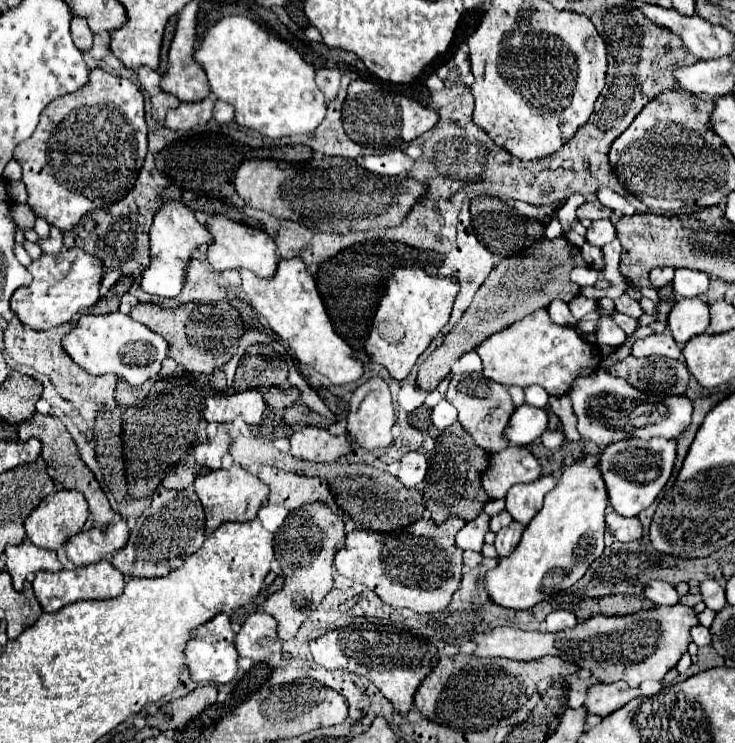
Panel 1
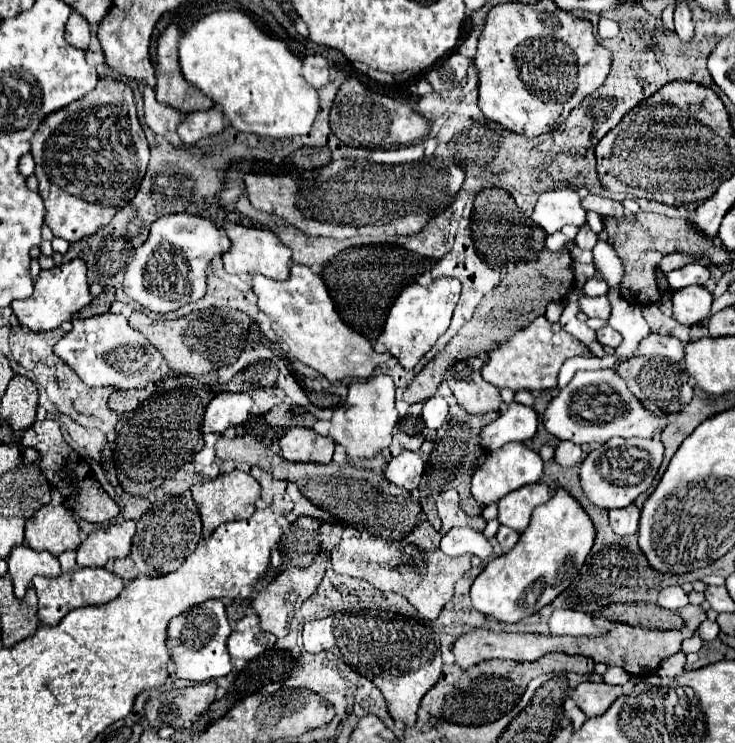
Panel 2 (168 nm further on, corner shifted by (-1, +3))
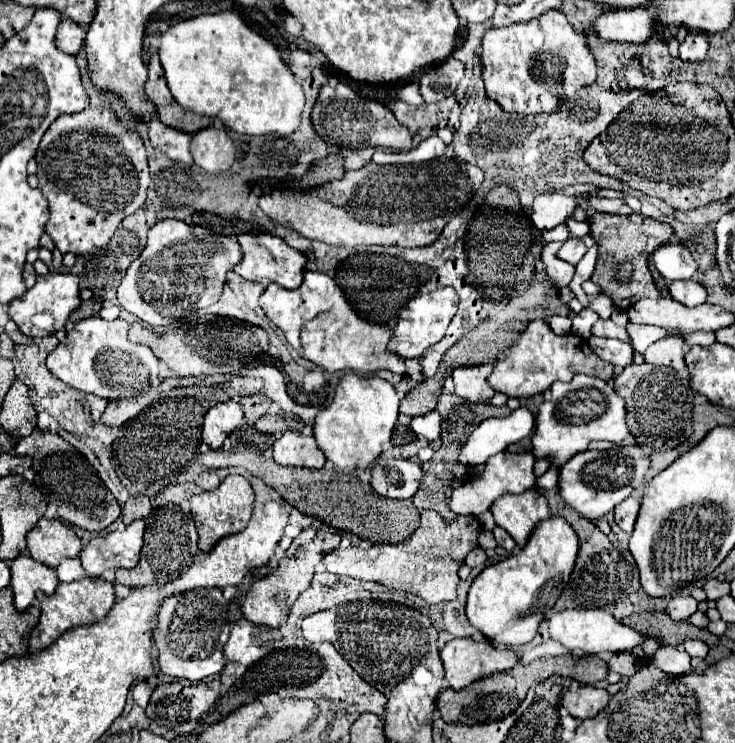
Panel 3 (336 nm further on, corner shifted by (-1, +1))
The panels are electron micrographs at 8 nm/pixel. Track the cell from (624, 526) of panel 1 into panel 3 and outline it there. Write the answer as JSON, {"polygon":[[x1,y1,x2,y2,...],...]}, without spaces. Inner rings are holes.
{"polygon":[[627,497,627,501,623,501,615,507,615,521,625,533,633,531,639,507,641,507,641,499,635,499,635,497]]}

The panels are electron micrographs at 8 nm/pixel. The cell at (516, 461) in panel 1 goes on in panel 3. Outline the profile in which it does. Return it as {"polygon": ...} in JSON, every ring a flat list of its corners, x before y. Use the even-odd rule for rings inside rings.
{"polygon":[[501,451,501,453,493,455,485,463,485,471,483,471,481,479,477,479,477,481,475,479,469,479,459,489,453,489,447,505,449,505,449,509,453,513,459,513,459,515,481,515,503,493,523,493,523,491,531,489,535,485,533,465,535,465,535,459,531,457,531,453,509,453,509,451]]}

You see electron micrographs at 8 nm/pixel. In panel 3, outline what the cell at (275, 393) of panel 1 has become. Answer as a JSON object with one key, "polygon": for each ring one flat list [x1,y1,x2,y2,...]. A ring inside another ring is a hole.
{"polygon":[[255,393,255,395,249,395,249,397,241,397,239,403,243,405,245,421,247,421,249,425,253,425,253,423,257,425,257,421,261,419,259,417,267,413,267,409,269,409,269,405,271,405,271,399,265,397,263,393]]}

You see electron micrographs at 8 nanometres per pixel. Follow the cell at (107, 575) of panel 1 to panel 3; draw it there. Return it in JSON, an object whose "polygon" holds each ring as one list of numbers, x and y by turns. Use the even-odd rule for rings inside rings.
{"polygon":[[85,577,81,581,61,583,53,595,37,593,37,599,41,603,41,621,31,631,27,655,39,653,41,649,47,649,55,639,59,639,65,631,69,631,73,627,93,625,97,621,103,621,115,603,115,589,113,589,113,583,109,583,101,577,93,577,93,579]]}

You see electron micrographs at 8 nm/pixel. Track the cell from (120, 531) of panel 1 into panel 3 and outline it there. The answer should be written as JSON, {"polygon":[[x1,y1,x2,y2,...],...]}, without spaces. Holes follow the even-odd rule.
{"polygon":[[137,519,123,531,111,531,105,537,91,539,81,551,83,569,89,577,101,577,107,569,131,569,139,563,145,535,145,521]]}

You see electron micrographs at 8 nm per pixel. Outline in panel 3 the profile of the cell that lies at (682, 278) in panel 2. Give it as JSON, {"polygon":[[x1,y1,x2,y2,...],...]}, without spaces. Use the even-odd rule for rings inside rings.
{"polygon":[[667,241,653,253,653,263,657,271,667,279,693,279,697,277,697,263,683,241]]}

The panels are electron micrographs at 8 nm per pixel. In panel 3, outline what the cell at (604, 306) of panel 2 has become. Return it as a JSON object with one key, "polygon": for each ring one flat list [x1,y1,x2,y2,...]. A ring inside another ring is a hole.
{"polygon":[[583,309,581,313,577,313,573,317,573,327,571,327,571,333,573,335,579,335,583,339,589,339,591,337,591,327,593,323,599,319,599,315,591,309]]}

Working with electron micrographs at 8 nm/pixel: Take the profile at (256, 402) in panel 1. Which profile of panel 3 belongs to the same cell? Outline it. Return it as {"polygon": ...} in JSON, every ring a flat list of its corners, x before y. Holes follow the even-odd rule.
{"polygon":[[225,401,213,405,203,423,203,443,211,449,221,449,225,437,239,425,243,419,243,409,235,401]]}

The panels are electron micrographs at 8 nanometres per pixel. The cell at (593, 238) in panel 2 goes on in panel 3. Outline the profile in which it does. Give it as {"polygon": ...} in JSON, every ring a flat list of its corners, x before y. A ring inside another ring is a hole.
{"polygon":[[567,239,561,245,561,249,557,251,557,257,571,263,571,265,577,265,579,259,585,255,585,251,587,251,587,247,585,247,585,243,581,239]]}

